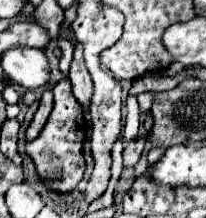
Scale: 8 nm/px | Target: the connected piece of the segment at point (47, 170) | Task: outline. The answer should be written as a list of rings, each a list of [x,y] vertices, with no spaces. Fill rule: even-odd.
[[[62,79],[54,89],[54,109],[42,129],[42,133],[26,143],[26,155],[34,161],[38,177],[46,187],[54,193],[70,193],[76,189],[76,185],[82,181],[86,163],[82,155],[82,143],[86,139],[86,117],[80,107],[80,103],[72,95],[72,85],[68,79]]]

